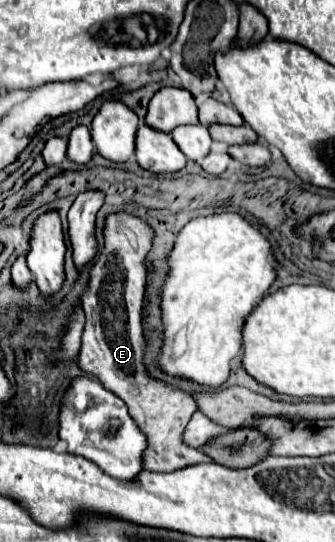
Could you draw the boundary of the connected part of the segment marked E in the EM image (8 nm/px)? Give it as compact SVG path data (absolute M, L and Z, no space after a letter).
M120 211L106 215L102 233L104 243L88 269L88 285L82 291L86 327L82 333L78 367L128 405L130 417L134 417L134 423L142 429L148 441L148 449L142 453L144 469L170 473L188 465L210 461L210 457L186 445L182 439L192 413L198 409L194 399L186 391L154 379L144 367L146 343L140 325L146 279L144 259L152 249L154 231L144 219Z

